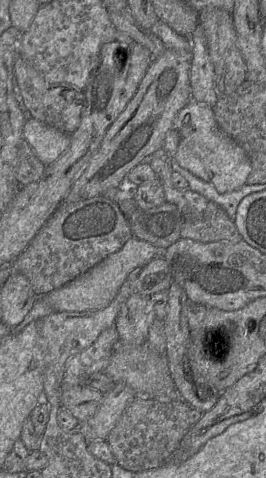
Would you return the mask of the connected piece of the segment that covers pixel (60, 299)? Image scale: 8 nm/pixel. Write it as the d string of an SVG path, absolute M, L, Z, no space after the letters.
M133 235L119 251L108 255L100 263L67 285L47 294L47 301L53 312L82 312L104 309L115 298L128 275L134 269L161 255L161 252L161 249Z

